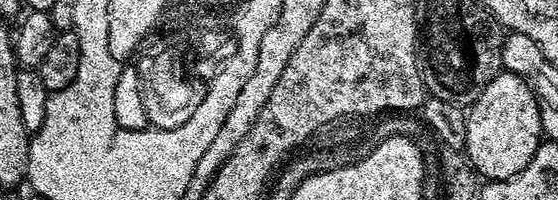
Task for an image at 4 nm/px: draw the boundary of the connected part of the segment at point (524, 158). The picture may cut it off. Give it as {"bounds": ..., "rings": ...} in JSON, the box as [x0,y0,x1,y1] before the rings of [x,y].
{"bounds":[464,70,539,181],"rings":[[[505,70],[499,72],[492,82],[488,82],[488,86],[484,86],[480,98],[476,98],[466,112],[464,155],[482,175],[483,181],[503,180],[520,174],[520,170],[528,166],[539,143],[538,99],[532,95],[524,78]]]}

